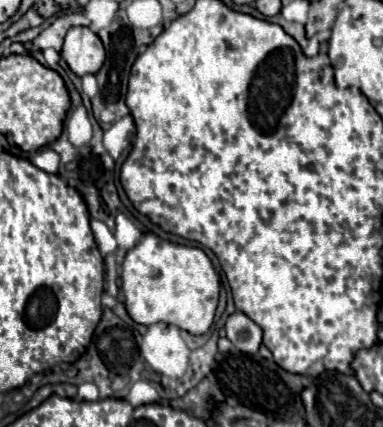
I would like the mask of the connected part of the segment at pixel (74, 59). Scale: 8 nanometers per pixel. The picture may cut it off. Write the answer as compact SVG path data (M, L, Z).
M72 27L64 39L62 59L76 75L98 73L104 63L104 45L90 27Z

